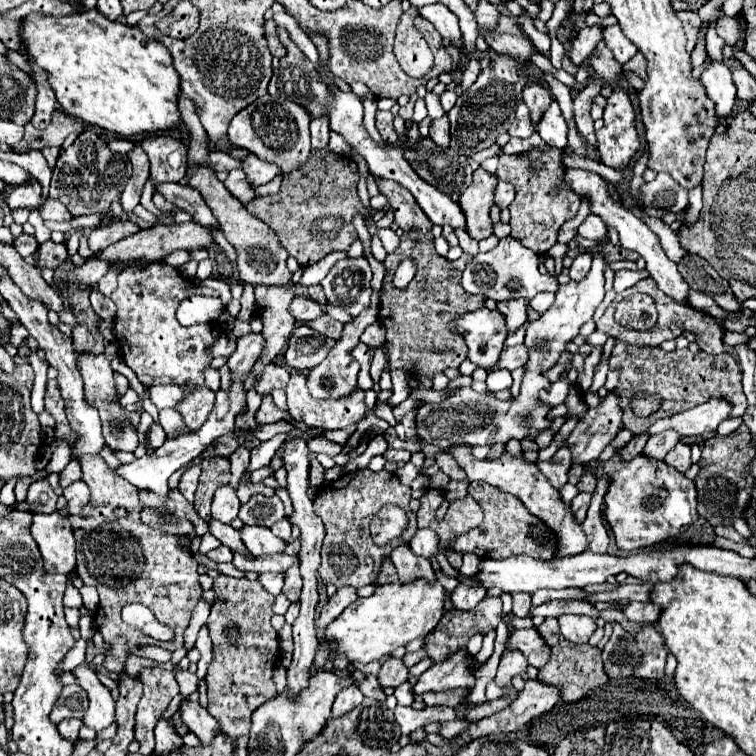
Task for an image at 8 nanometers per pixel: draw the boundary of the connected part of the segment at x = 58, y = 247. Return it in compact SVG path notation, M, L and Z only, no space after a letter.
M45 242L39 248L39 268L59 268L67 260L67 248L65 244L55 244L55 242Z

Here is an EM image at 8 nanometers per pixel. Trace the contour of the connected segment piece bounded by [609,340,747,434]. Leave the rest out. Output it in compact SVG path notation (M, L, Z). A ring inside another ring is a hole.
M617 340L611 350L609 368L621 370L619 384L613 388L613 392L617 392L621 396L621 404L623 404L623 398L627 400L633 394L633 390L663 394L663 406L659 408L657 414L653 414L649 418L637 418L635 414L631 414L629 406L623 408L623 428L633 434L643 434L657 418L675 416L679 412L685 412L689 408L695 408L695 406L711 400L711 398L727 400L733 406L731 418L743 416L743 412L747 410L747 398L741 390L741 368L739 368L737 360L727 352L713 356L713 354L707 354L701 350L699 354L693 356L689 350L675 350L669 354L669 352L663 352L661 348L635 346L635 344Z

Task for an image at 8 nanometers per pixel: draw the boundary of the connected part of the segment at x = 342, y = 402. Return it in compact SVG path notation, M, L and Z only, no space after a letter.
M293 374L287 388L287 410L295 422L323 430L347 428L365 416L365 392L361 388L339 400L313 400L307 390L305 374Z

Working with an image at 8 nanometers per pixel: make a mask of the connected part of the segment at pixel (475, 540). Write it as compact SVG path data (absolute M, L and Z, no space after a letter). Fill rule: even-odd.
M469 482L467 492L471 498L475 498L481 504L485 516L477 528L457 538L455 552L459 554L473 552L479 558L493 558L493 560L503 560L517 554L541 560L553 558L553 532L549 530L549 526L545 526L545 522L533 518L533 514L529 514L525 506L521 506L521 500L497 490L495 486L489 486L487 482Z

